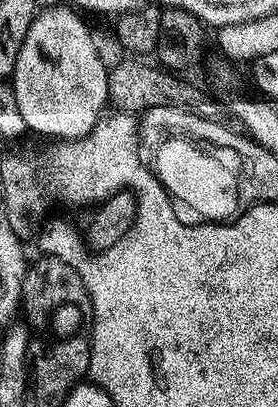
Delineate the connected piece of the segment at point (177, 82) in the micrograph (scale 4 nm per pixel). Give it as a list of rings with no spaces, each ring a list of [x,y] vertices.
[[[121,60],[113,65],[108,71],[108,96],[111,105],[115,107],[117,111],[127,112],[133,116],[139,115],[145,110],[150,108],[162,108],[163,106],[169,106],[170,108],[182,108],[186,112],[194,112],[194,116],[206,116],[206,120],[214,120],[215,122],[227,123],[230,118],[229,111],[216,98],[211,98],[208,94],[203,94],[198,87],[192,82],[187,82],[187,77],[177,76],[173,71],[165,70],[159,65],[151,64],[147,66],[147,61],[144,60]]]

